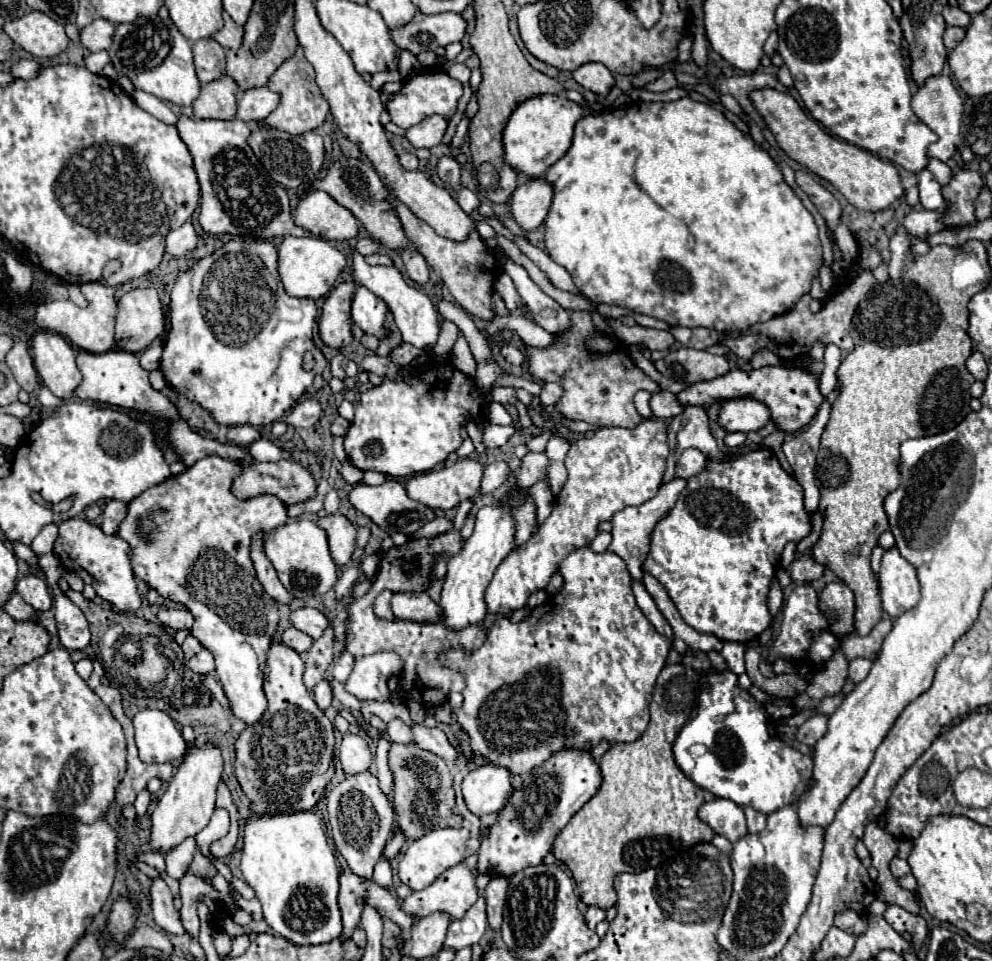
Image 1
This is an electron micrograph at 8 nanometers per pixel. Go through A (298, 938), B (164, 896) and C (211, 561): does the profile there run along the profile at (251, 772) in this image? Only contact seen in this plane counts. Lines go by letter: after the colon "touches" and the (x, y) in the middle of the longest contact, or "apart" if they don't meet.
A: touches (284, 813)
B: apart
C: touches (266, 700)

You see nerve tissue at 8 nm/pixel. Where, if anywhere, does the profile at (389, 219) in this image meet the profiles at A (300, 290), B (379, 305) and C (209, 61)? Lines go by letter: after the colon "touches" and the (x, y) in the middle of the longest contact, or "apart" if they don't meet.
A: apart
B: apart
C: apart

